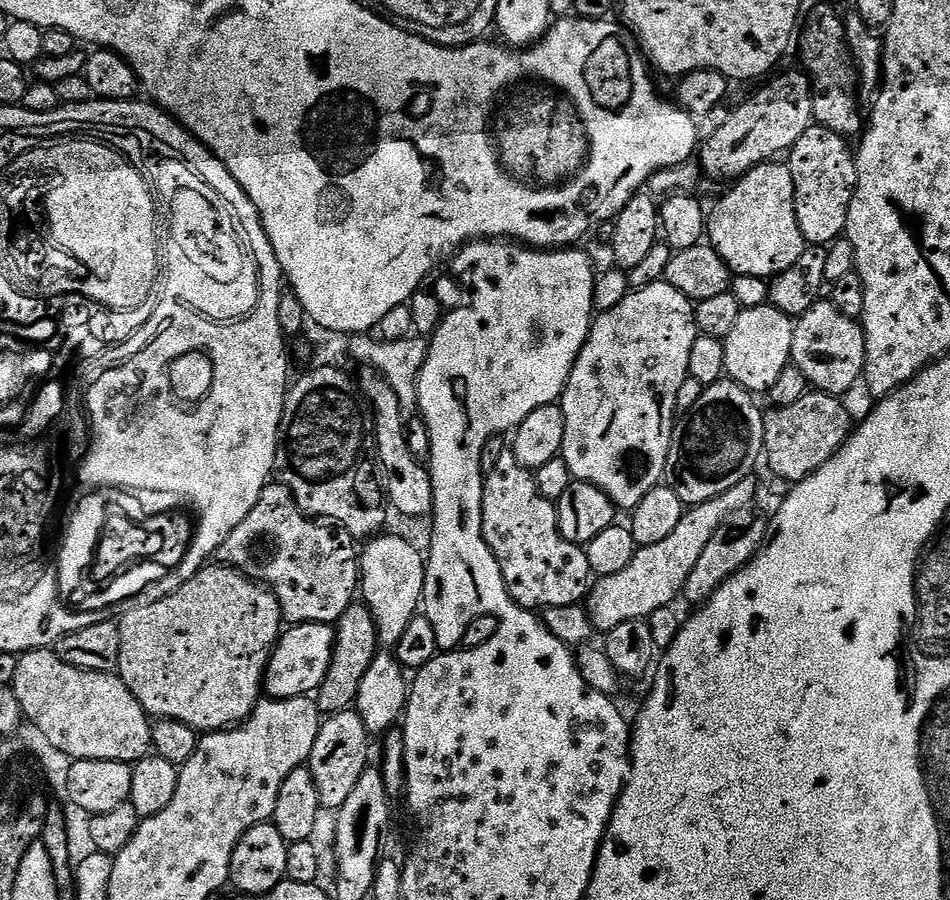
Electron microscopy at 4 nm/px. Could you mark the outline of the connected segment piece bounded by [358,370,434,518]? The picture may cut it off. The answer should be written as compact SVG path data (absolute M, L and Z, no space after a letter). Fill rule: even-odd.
M364 370L361 373L360 380L358 376L358 388L363 399L370 405L370 412L374 417L374 455L380 459L380 468L384 471L384 488L388 491L388 500L404 516L431 517L434 498L432 474L421 461L414 458L414 454L410 454L406 418L402 415L402 408L398 406L398 394L390 390L390 386L379 372Z

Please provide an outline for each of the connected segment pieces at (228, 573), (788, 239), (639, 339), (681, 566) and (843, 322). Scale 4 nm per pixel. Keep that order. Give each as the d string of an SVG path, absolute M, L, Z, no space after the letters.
M205 567L196 577L186 582L176 593L170 594L161 601L154 603L154 606L143 607L142 610L134 610L134 614L126 614L126 618L118 621L120 625L120 667L118 675L120 680L138 698L142 710L147 712L149 717L161 720L177 720L183 724L189 724L196 729L197 733L207 734L227 730L233 726L239 726L251 716L256 705L262 699L264 677L268 671L268 660L272 657L272 651L276 648L276 641L282 635L282 617L280 615L280 604L276 601L276 595L267 587L256 585L255 579L249 578L245 573L231 567L212 568Z
M787 163L759 164L739 177L736 184L707 213L707 239L737 277L775 278L802 257L806 241L798 226L794 174Z
M663 282L651 284L637 292L629 291L628 295L622 298L622 302L618 302L618 306L599 313L593 319L592 329L589 330L586 342L570 370L570 378L564 387L564 394L558 401L562 414L566 418L566 438L562 438L562 455L566 466L570 466L573 477L577 481L598 486L598 490L602 490L616 503L617 509L631 510L636 508L638 502L642 502L642 498L646 498L646 494L650 494L650 490L654 490L665 479L664 471L672 445L672 430L678 423L676 413L678 390L689 378L690 349L693 348L697 335L696 309L693 301L687 300L682 294L678 294L678 290L674 290L674 286Z
M752 478L743 480L718 498L689 507L682 522L678 522L678 530L674 530L674 534L670 534L666 542L658 542L649 548L637 547L626 570L599 577L586 597L586 609L595 631L607 634L614 630L614 626L622 626L622 622L648 620L659 608L674 603L676 596L678 600L694 566L698 566L698 558L702 558L702 550L706 550L706 542L710 542L719 528L741 510L751 509L748 507L751 506L752 499L754 504L758 496L754 481Z
M820 298L805 313L795 317L791 363L805 375L815 391L843 397L844 392L861 383L865 358L866 338L861 321L847 317L831 299Z

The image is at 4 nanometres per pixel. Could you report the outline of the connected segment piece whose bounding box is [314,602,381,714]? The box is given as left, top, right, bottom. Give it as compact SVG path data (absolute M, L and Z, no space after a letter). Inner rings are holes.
M352 603L342 614L335 629L336 645L332 651L330 670L326 670L326 678L314 696L321 713L324 714L346 711L355 705L358 686L362 686L362 678L366 678L366 670L370 670L370 664L374 662L376 653L381 647L372 611L363 603Z

